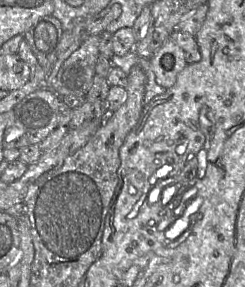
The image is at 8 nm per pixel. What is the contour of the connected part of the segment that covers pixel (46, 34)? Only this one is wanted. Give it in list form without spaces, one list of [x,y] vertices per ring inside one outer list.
[[[44,16],[23,34],[23,38],[35,55],[38,65],[51,70],[57,60],[57,48],[62,35],[60,21],[53,16]]]

